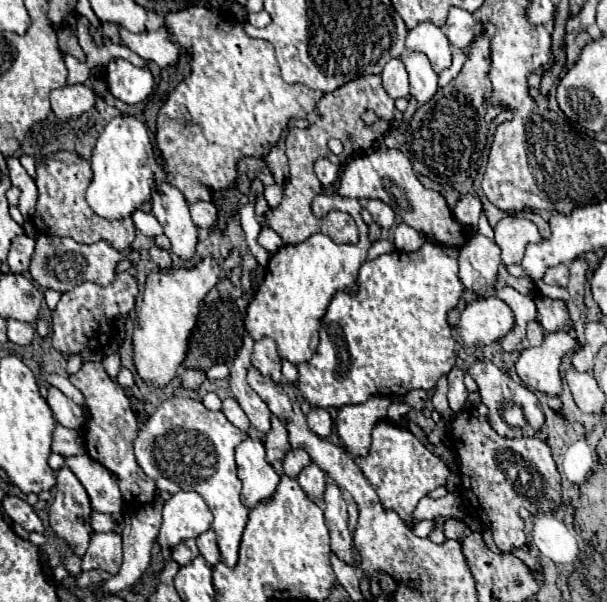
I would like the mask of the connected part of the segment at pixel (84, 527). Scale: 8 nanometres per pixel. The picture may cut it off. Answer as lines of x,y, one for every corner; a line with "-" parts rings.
64,466
56,472
56,496
50,506
50,526
78,556
84,556
88,538
92,536
90,514
92,508
84,486
72,470

